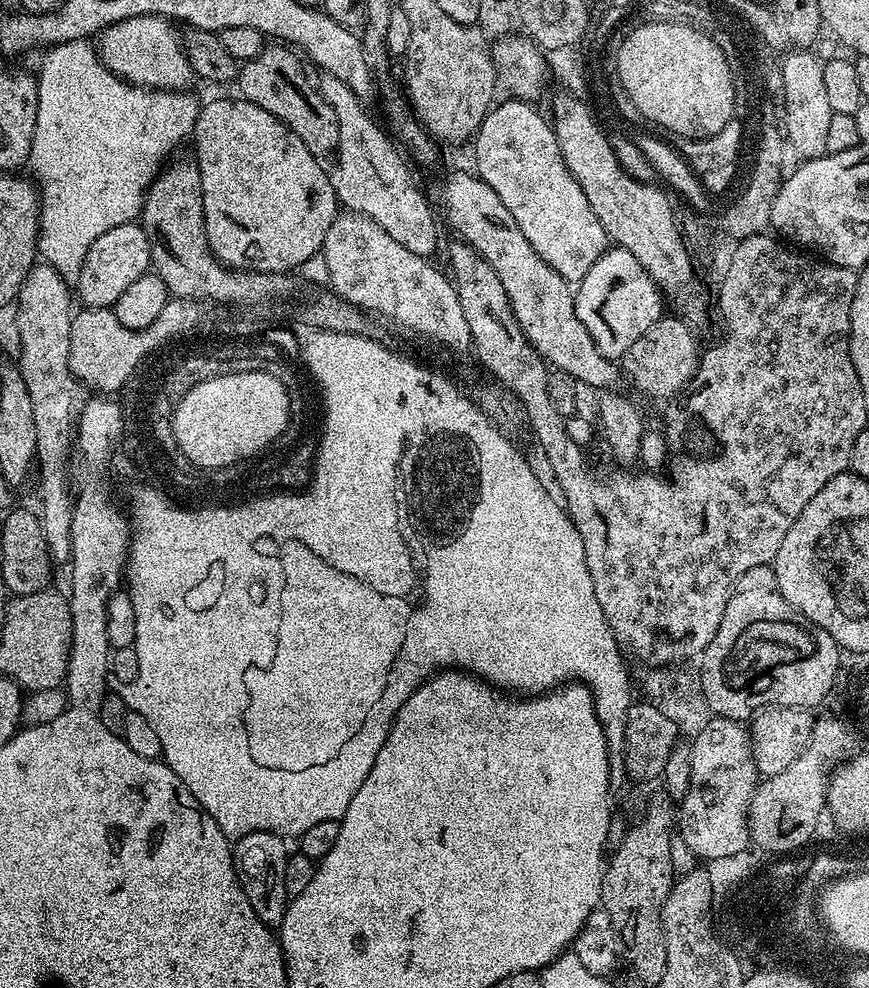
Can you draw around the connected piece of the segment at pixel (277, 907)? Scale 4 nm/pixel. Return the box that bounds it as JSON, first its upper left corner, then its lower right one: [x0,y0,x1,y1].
[232,832,290,926]

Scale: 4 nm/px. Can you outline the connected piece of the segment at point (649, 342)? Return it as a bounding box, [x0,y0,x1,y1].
[622,315,702,397]

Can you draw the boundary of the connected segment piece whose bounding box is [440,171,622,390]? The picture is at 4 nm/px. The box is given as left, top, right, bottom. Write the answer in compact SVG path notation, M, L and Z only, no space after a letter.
M468 172L449 174L440 192L444 216L449 226L460 235L457 237L478 250L478 254L494 266L494 274L498 274L502 287L506 289L514 318L518 318L518 326L522 326L534 350L538 350L540 357L555 371L570 374L581 385L589 384L595 390L619 385L616 383L620 380L621 365L608 360L594 346L594 338L590 338L576 313L573 285L563 280L558 270L546 266L546 262L538 258L534 246L526 242L526 234L518 230L518 222L514 222L510 210L502 206L502 198L490 190L485 180Z

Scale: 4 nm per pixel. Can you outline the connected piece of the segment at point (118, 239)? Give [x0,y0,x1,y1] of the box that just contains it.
[74,222,152,308]

